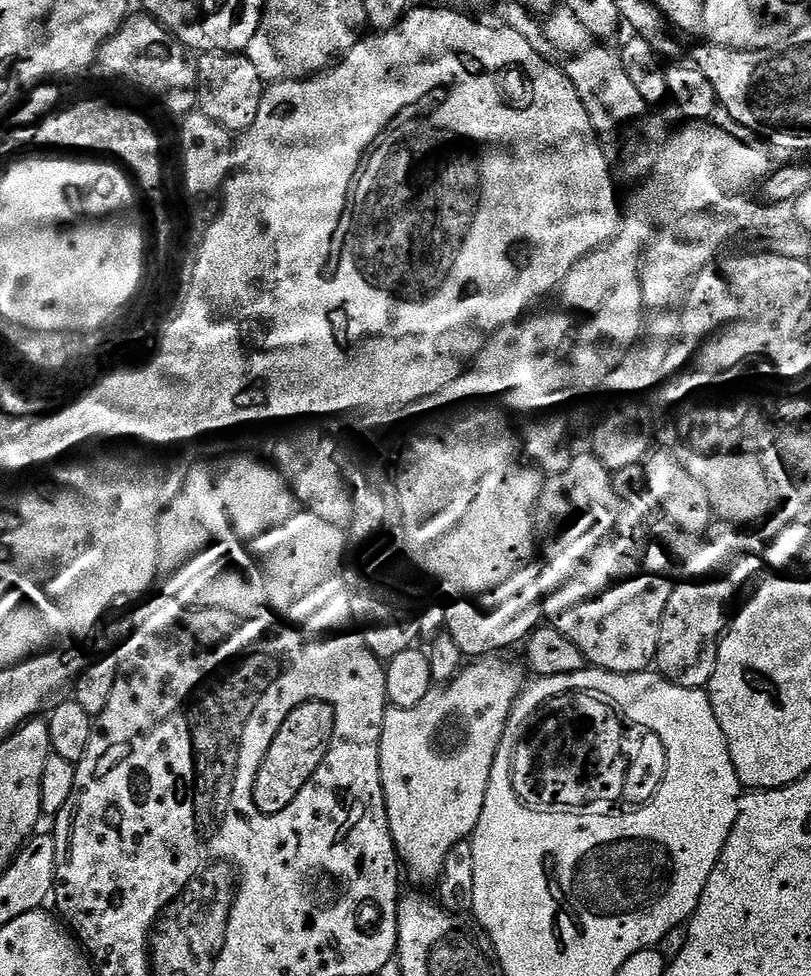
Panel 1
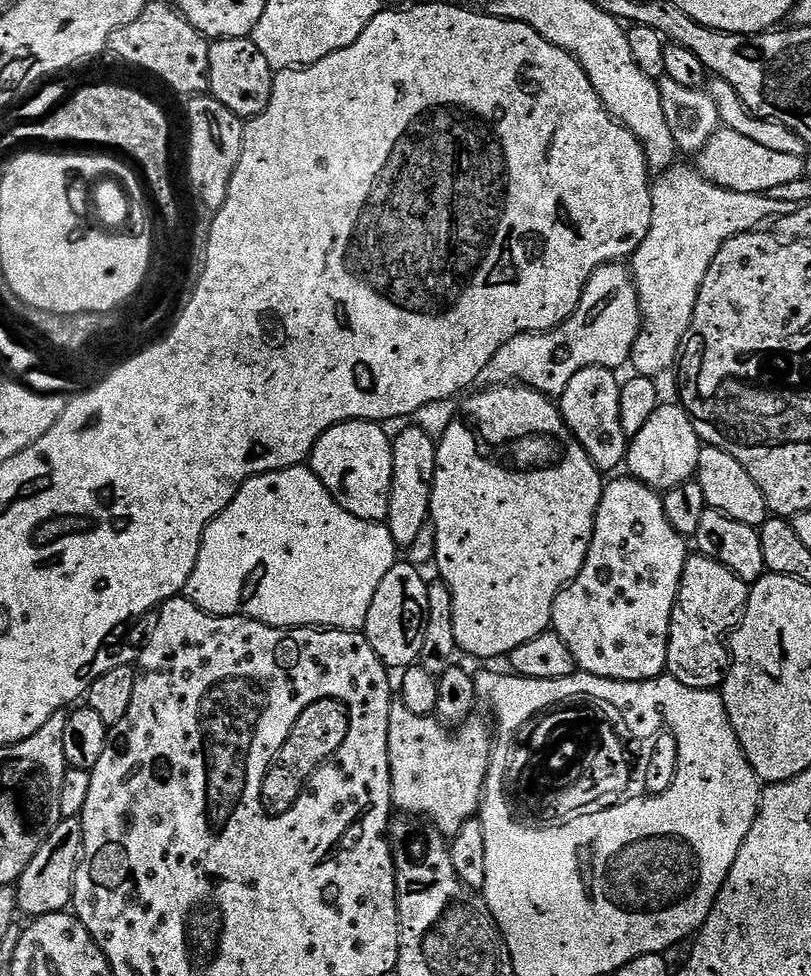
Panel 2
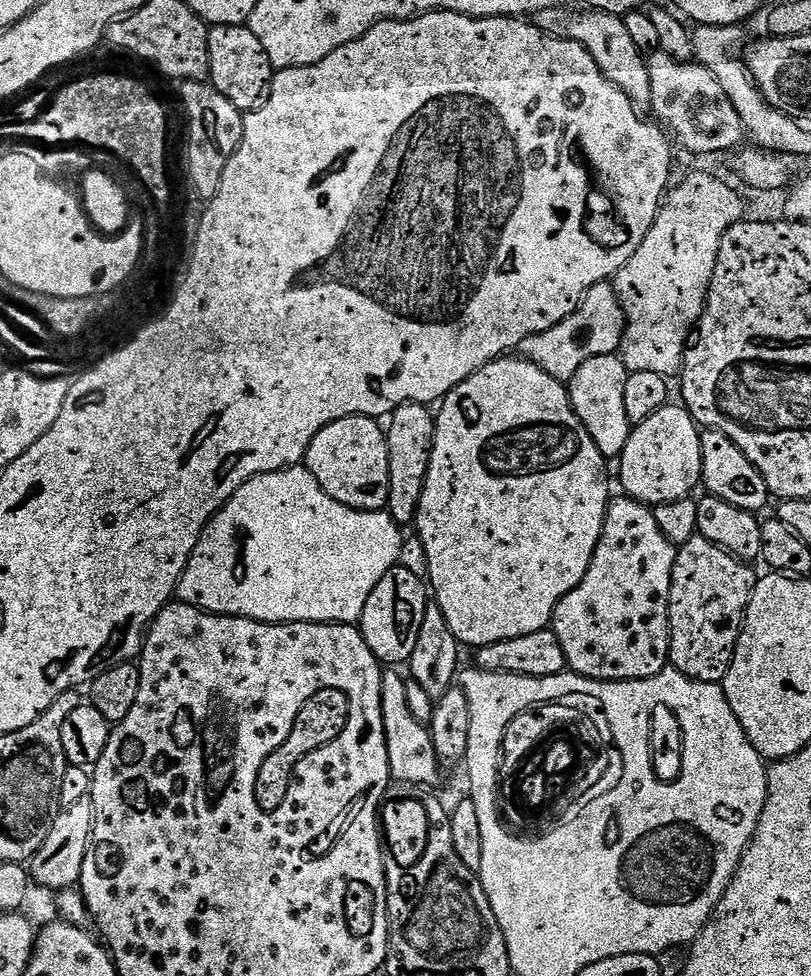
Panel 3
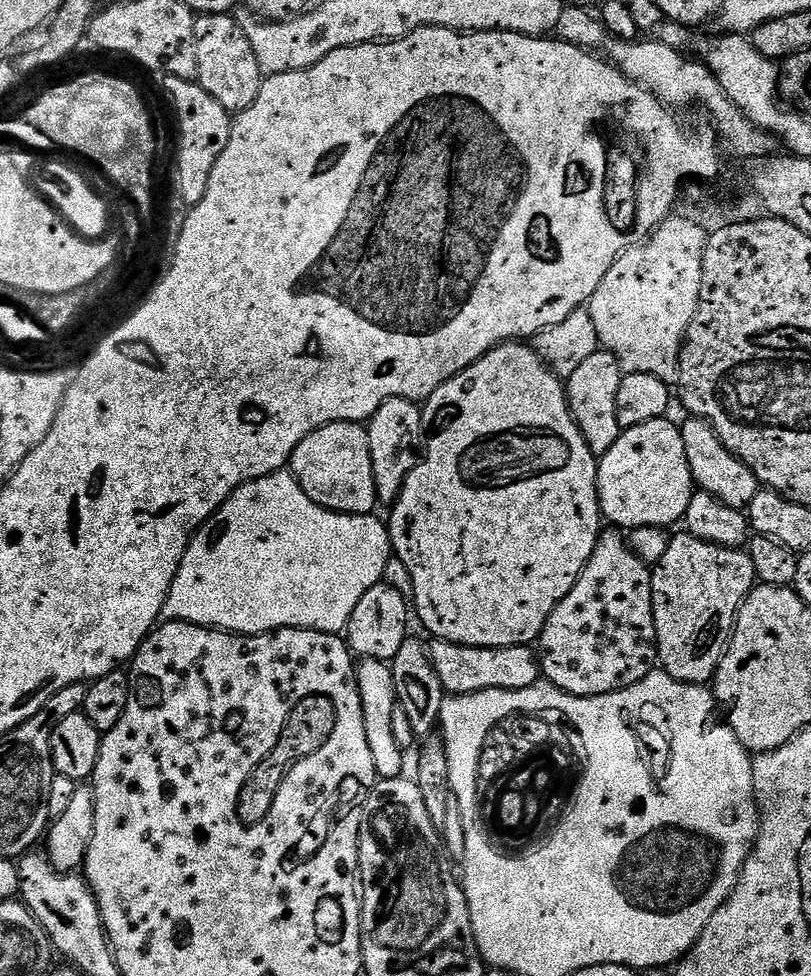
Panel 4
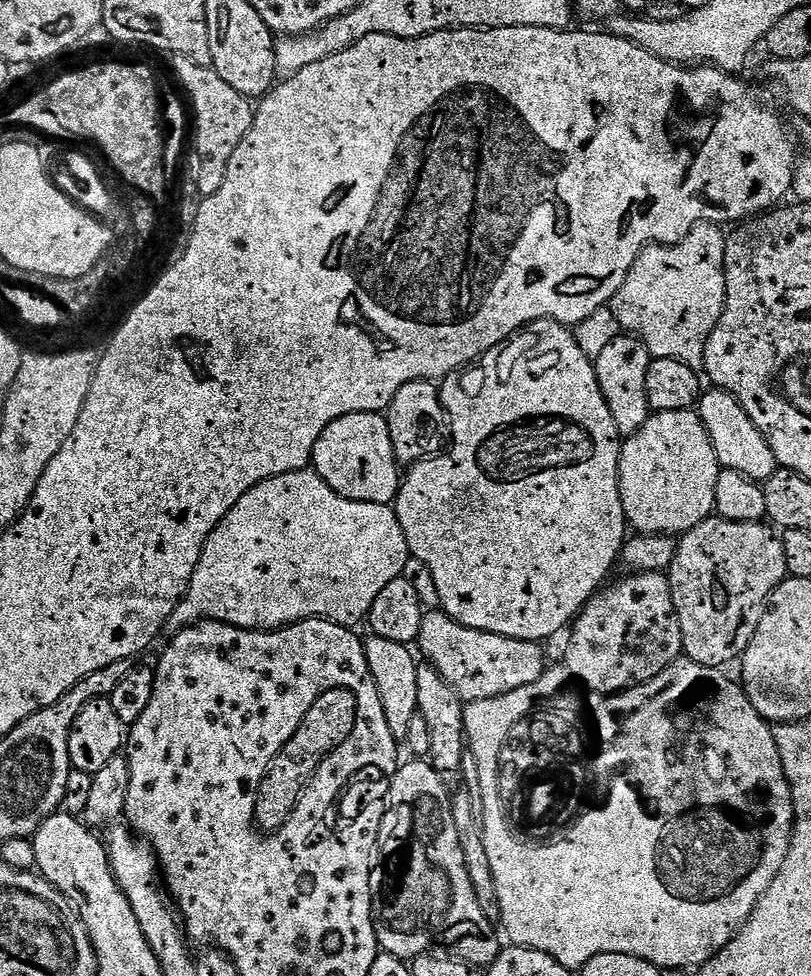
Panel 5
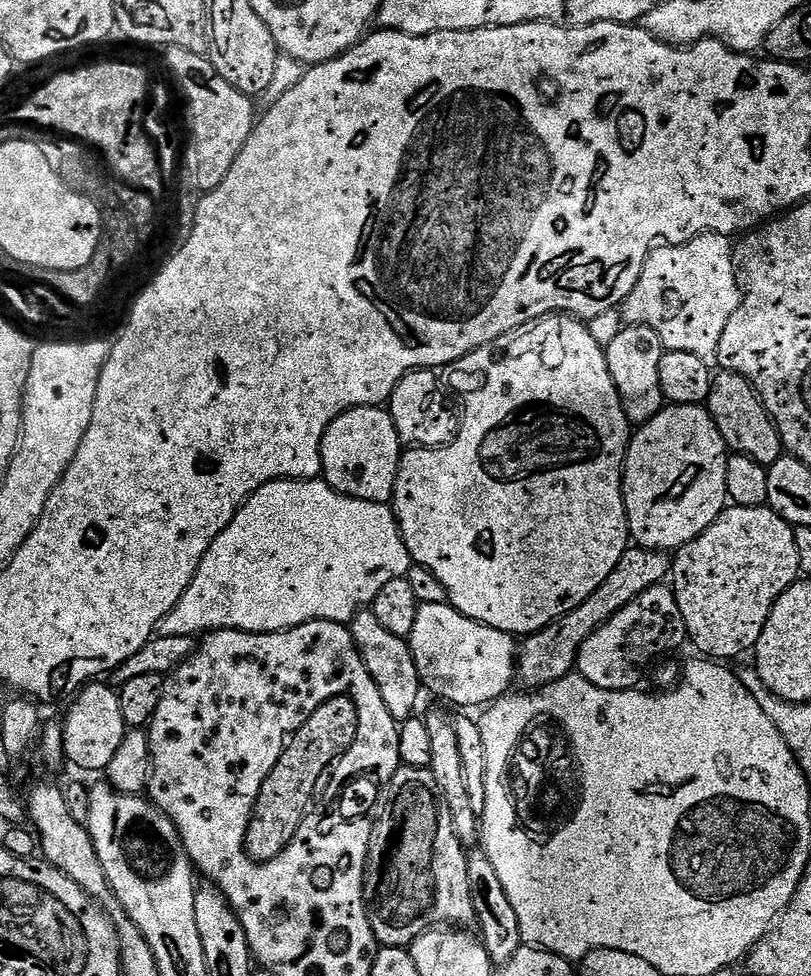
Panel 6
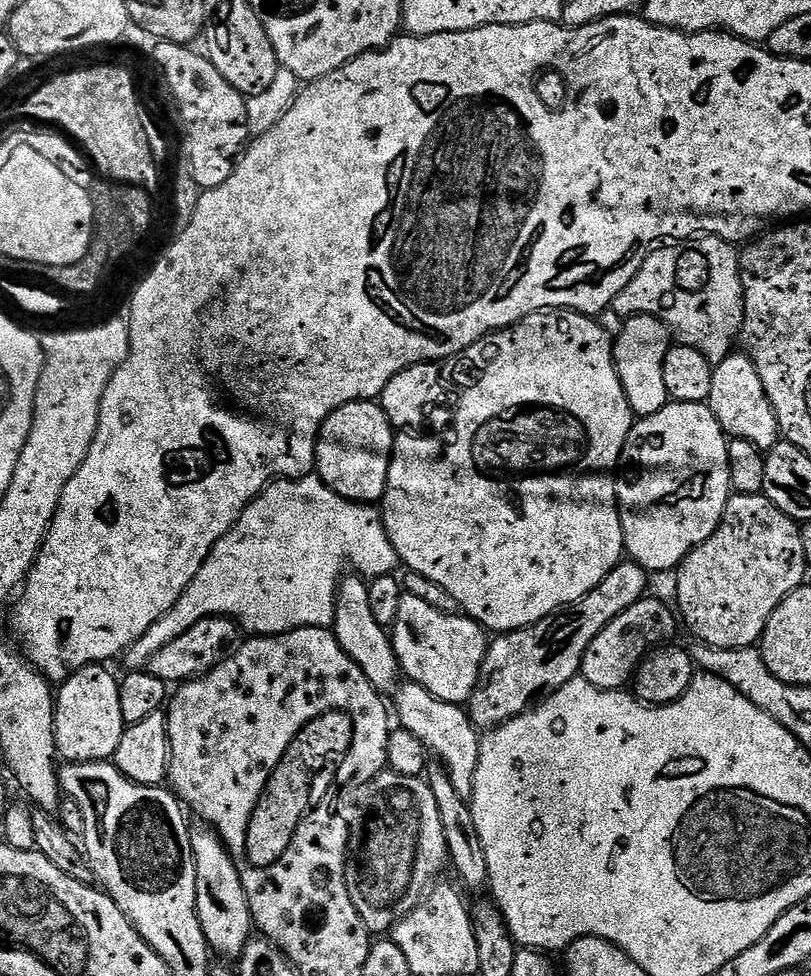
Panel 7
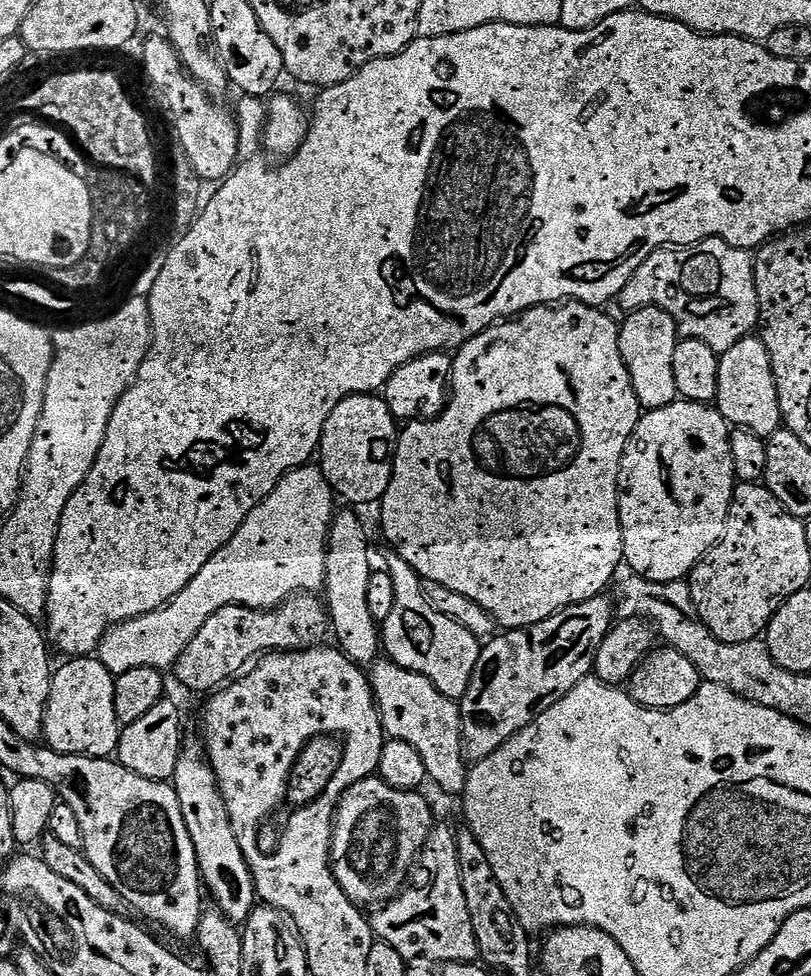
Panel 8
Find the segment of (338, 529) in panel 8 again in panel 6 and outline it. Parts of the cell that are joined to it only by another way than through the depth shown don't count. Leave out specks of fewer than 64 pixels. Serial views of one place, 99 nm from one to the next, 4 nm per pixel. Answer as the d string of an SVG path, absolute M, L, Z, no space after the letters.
M361 610L356 613L356 617L350 622L352 640L360 652L361 665L368 676L372 679L372 684L376 687L376 692L380 695L383 711L389 712L398 722L403 722L413 715L416 703L420 700L422 685L418 666L414 666L412 652L408 648L405 637L398 634L390 634L382 622L371 610Z

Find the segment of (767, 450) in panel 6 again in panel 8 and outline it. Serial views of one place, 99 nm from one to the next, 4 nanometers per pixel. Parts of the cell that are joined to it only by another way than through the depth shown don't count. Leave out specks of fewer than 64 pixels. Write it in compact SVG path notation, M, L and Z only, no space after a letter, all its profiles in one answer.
M759 335L742 338L720 356L718 366L718 390L714 407L732 428L754 430L765 438L781 431L782 417L778 402L778 386L772 369L772 355Z

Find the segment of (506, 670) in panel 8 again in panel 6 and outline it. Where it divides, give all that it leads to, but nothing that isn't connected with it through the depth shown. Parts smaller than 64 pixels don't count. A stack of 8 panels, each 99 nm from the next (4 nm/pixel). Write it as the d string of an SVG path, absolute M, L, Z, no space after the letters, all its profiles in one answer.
M629 546L618 558L618 566L610 570L610 578L586 598L574 610L570 610L565 616L559 616L554 623L548 624L542 630L523 637L518 648L518 680L524 683L528 690L553 684L555 680L563 680L575 669L576 659L580 653L582 642L590 638L590 634L596 628L600 628L618 610L622 610L634 598L638 598L646 590L663 585L670 576L670 560L663 552L655 552L652 548Z

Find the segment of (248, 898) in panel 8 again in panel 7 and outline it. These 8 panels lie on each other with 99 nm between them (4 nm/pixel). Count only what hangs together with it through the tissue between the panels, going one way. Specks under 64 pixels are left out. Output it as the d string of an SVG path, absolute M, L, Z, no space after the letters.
M204 824L191 827L191 849L195 856L196 913L209 949L232 960L239 959L254 936L250 902L235 860L215 831Z

